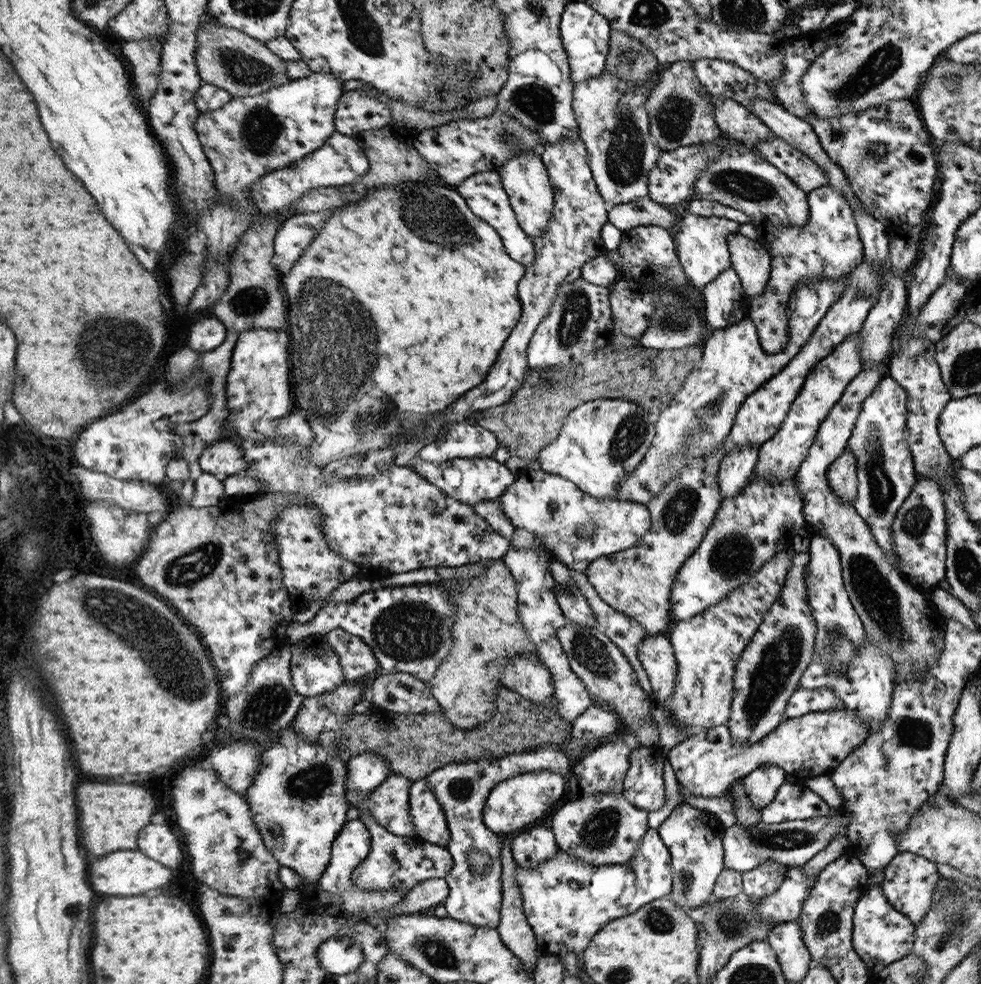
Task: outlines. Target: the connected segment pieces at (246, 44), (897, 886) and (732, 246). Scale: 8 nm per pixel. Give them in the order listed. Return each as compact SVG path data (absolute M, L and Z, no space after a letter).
M211 19L196 35L196 63L201 79L204 83L227 90L233 97L256 96L292 80L287 73L287 62L276 56L265 43L241 29L230 28Z
M900 850L883 871L885 872L885 878L880 885L884 889L885 895L890 903L902 913L905 913L917 927L933 906L933 892L936 891L936 886L941 878L936 869L936 863L923 856Z
M739 232L728 236L731 268L750 297L761 295L771 271L771 255L760 240L752 241Z

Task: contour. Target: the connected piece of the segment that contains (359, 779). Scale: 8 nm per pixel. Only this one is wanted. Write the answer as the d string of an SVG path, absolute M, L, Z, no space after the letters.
M375 752L352 756L348 764L348 792L368 796L392 774L387 760Z

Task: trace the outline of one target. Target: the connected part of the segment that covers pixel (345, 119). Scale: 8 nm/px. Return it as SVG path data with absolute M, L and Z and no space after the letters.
M364 90L346 91L337 103L336 131L346 136L354 136L363 130L380 129L391 121L386 104Z

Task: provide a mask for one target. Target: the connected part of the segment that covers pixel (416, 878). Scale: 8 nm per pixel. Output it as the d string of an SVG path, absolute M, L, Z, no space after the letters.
M360 810L359 819L372 833L372 850L353 872L349 885L367 895L386 895L388 891L409 891L419 882L432 878L445 878L454 861L451 852L438 844L421 842L417 838L392 834L380 826L367 810Z

